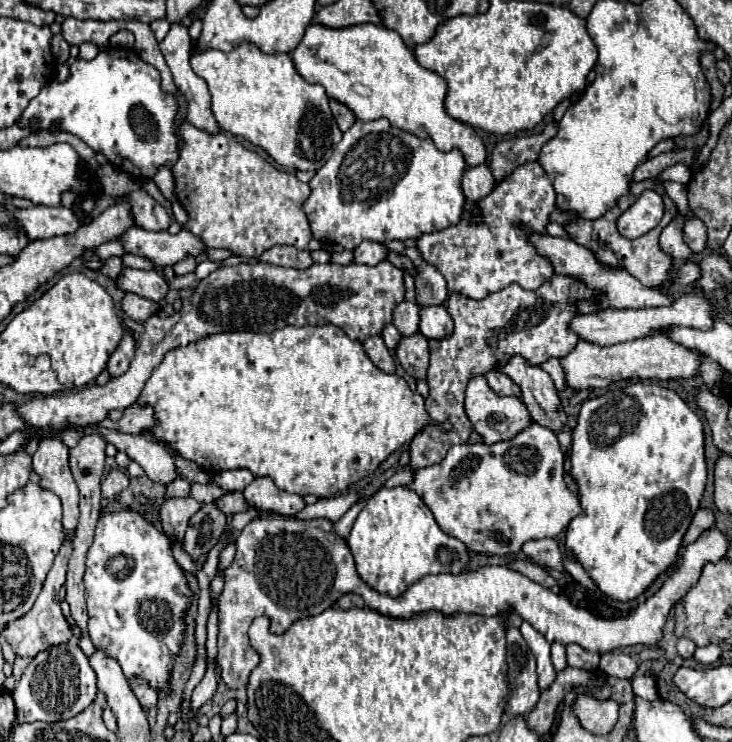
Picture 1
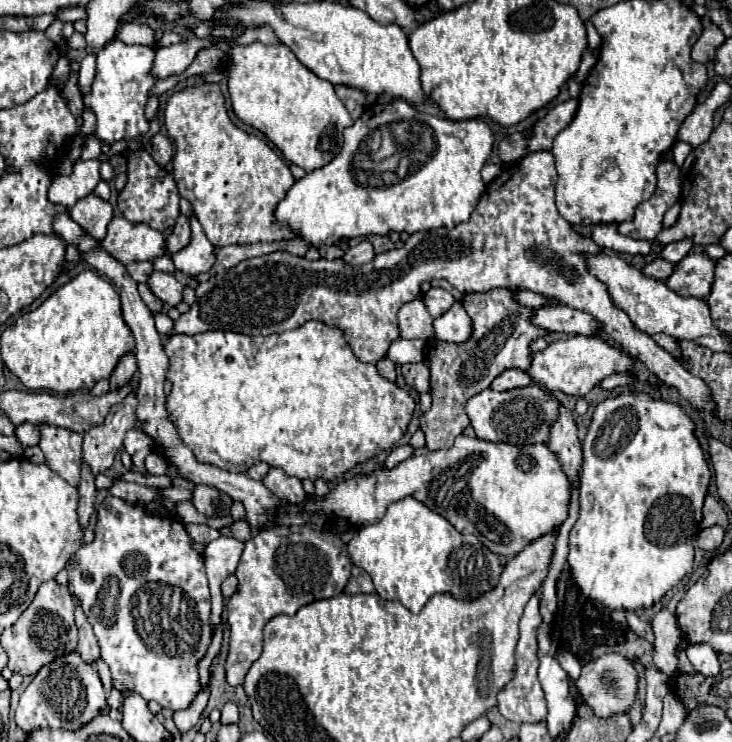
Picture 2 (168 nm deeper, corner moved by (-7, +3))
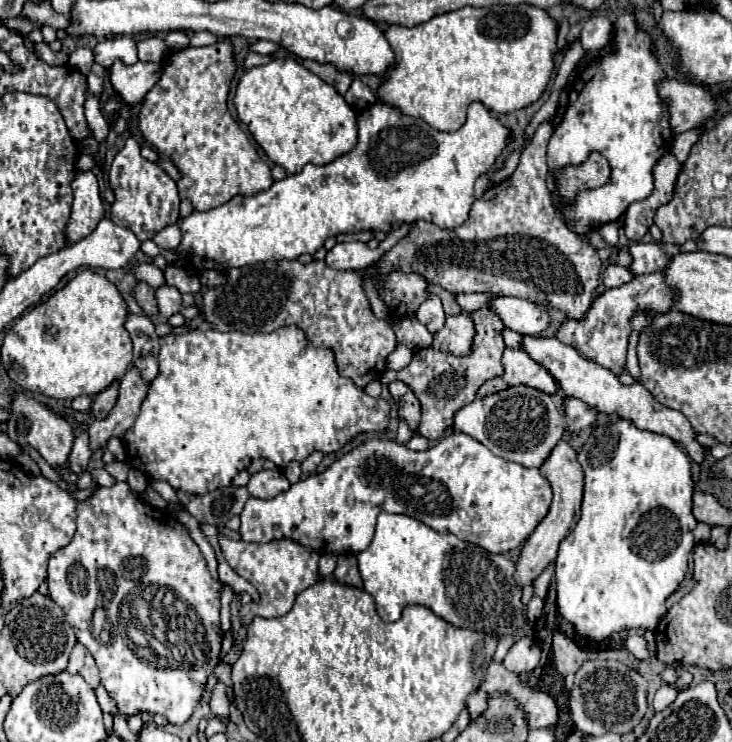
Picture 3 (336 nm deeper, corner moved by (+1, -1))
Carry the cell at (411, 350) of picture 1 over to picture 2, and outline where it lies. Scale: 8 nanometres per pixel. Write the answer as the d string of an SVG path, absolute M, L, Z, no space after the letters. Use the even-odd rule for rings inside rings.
M414 362L414 364L404 364L402 374L406 382L416 388L418 392L428 392L430 390L430 368L424 362Z

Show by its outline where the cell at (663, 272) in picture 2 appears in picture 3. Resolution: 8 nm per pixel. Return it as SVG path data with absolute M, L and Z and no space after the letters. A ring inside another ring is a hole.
M610 264L606 266L606 270L602 272L602 282L606 288L616 288L620 284L626 284L628 280L632 280L634 276L630 274L628 268L624 266L616 266L616 264Z

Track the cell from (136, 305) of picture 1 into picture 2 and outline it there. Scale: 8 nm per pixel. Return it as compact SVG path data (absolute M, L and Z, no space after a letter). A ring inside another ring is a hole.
M138 284L138 292L140 292L140 296L142 296L144 304L148 306L148 310L150 310L152 314L162 312L162 302L160 302L152 292L150 292L150 288L148 288L146 284Z

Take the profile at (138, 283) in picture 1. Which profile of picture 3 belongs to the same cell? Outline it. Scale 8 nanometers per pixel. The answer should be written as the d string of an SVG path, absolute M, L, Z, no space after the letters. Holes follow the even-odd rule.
M164 286L164 288L158 288L156 290L156 300L158 300L158 308L160 308L160 314L170 318L172 314L180 312L184 306L182 306L182 294L172 288L172 286Z

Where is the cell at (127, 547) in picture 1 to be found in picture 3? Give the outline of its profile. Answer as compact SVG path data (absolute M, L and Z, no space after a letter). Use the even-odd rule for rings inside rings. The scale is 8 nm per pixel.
M116 482L110 488L98 486L92 492L88 500L82 500L76 504L76 534L64 548L56 550L50 556L48 562L48 594L50 598L64 608L66 620L72 626L76 640L84 644L84 648L94 656L96 666L100 670L100 684L108 690L108 694L116 700L120 714L134 714L134 712L150 712L150 714L162 714L168 724L182 726L194 712L200 698L206 694L208 678L212 676L214 668L220 664L220 648L222 648L222 628L220 628L220 592L222 582L212 578L210 582L210 570L206 564L204 554L190 538L188 530L166 510L152 508L144 500L140 500L128 486L128 482Z

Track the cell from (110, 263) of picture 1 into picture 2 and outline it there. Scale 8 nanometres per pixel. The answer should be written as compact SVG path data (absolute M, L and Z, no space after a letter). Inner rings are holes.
M132 262L126 266L126 270L136 282L146 282L152 274L152 262Z

